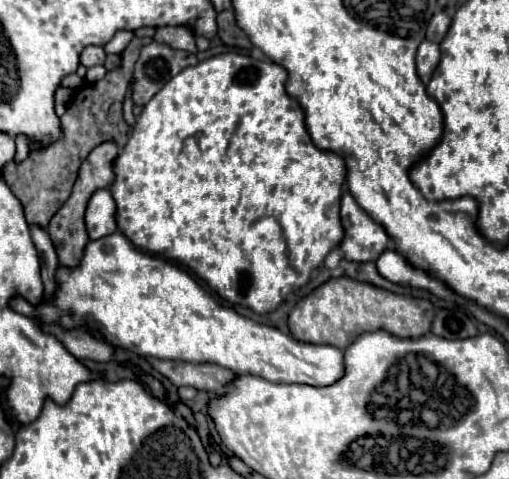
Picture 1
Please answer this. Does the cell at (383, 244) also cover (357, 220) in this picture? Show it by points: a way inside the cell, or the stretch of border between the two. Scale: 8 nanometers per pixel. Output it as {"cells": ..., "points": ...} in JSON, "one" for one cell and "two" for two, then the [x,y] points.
{"cells":"one","points":[[382,241],[371,238],[363,217]]}

